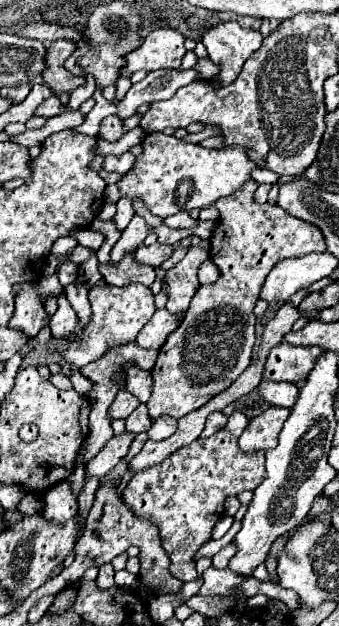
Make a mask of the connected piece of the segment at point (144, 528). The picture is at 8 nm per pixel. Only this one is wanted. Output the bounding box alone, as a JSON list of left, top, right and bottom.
[28,486,184,608]

